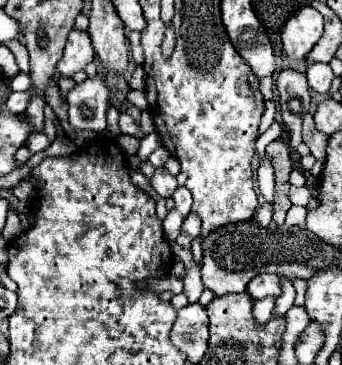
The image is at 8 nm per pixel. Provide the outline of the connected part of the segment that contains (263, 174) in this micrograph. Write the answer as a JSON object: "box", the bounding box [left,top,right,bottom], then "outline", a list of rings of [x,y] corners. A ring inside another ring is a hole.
{"box":[256,154,274,202],"outline":[[[264,154],[264,158],[260,160],[260,166],[256,170],[256,180],[258,180],[258,188],[260,188],[264,202],[272,202],[272,198],[274,198],[274,168],[272,168],[268,154]]]}

